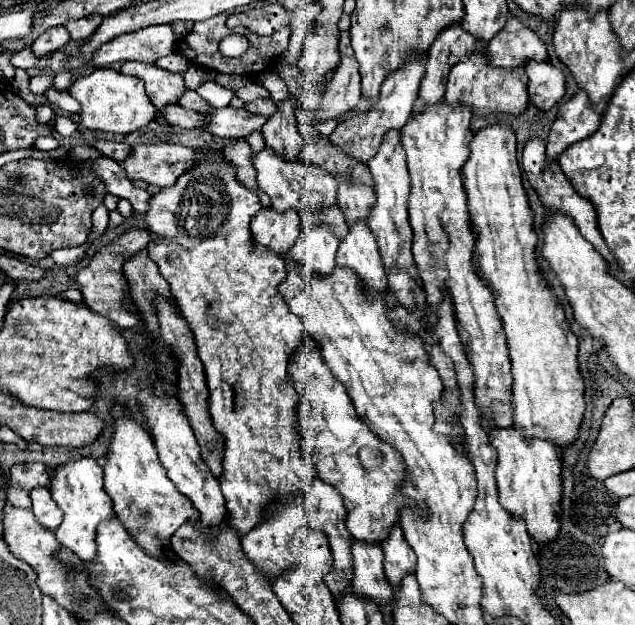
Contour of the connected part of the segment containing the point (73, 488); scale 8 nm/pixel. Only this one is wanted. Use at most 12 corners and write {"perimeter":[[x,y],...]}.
{"perimeter":[[80,456],[54,468],[52,500],[64,564],[96,554],[96,526],[114,514],[102,466]]}

